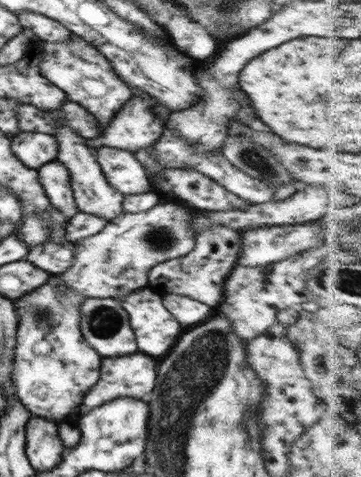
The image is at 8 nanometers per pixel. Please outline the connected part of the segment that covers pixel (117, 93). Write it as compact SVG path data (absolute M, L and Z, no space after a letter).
M72 34L68 43L44 43L40 73L63 89L70 102L78 103L94 115L101 125L101 135L111 117L116 111L120 111L133 95L131 87L115 74L110 61L96 47L92 47L76 34Z

